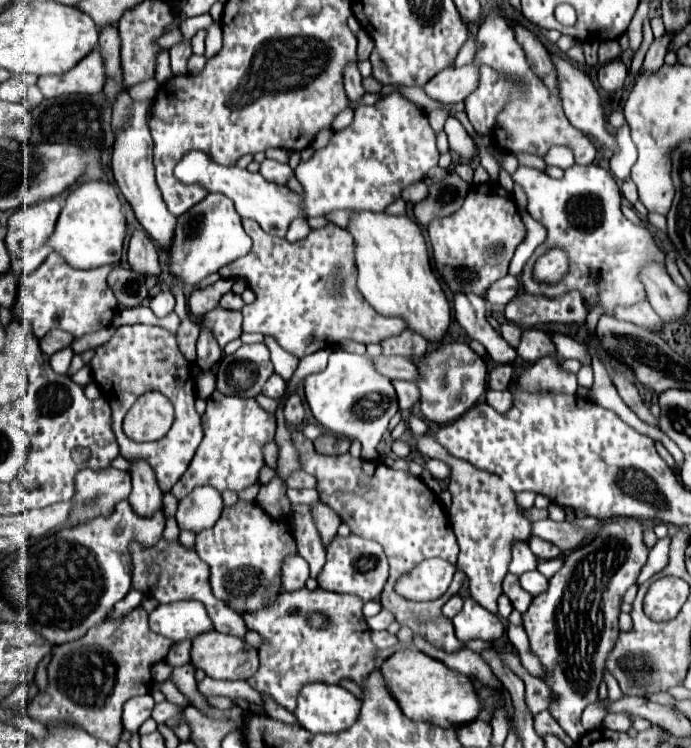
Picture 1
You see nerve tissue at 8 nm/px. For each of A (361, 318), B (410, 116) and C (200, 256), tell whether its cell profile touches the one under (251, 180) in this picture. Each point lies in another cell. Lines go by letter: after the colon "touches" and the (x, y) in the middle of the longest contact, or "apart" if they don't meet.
A: touches (262, 228)
B: touches (302, 204)
C: touches (230, 199)

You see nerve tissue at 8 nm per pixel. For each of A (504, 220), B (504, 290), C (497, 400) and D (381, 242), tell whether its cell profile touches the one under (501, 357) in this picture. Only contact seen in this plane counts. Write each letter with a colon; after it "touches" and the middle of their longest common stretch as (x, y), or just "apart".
A: touches (468, 292)
B: touches (485, 300)
C: apart
D: touches (452, 312)

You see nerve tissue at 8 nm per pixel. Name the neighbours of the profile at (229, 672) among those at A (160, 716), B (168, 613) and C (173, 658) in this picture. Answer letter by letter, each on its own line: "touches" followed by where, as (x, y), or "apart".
A: apart
B: touches (202, 634)
C: touches (189, 651)

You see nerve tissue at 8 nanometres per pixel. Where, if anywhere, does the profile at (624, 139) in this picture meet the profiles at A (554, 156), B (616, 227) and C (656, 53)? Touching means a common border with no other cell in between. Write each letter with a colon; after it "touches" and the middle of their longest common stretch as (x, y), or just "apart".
A: apart
B: touches (614, 177)
C: apart

